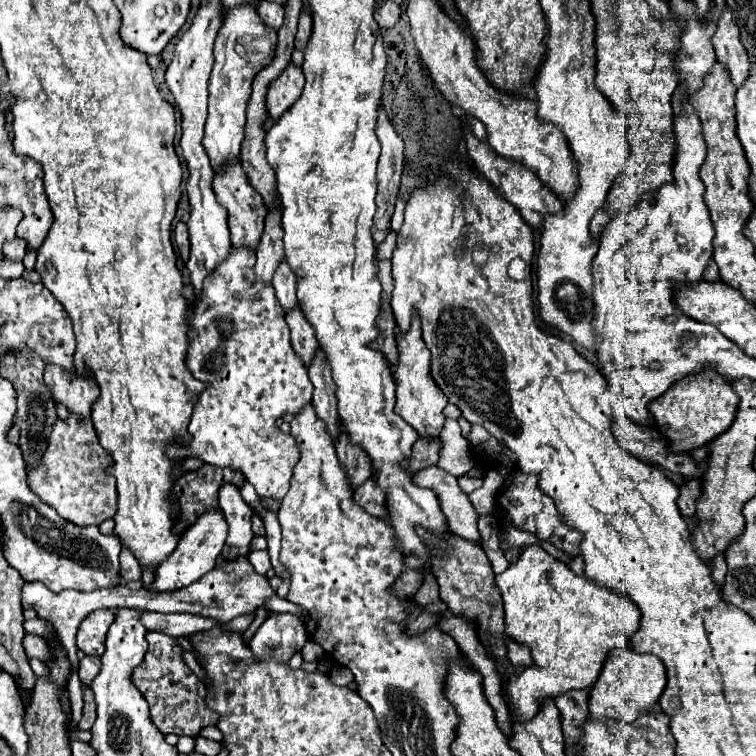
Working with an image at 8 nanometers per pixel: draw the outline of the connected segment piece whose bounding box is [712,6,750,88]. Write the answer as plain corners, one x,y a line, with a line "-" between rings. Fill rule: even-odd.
728,6
720,14
712,44
716,48
716,58
728,66
730,78
738,88
748,76
750,58
748,52
744,52
744,46
740,44
740,28
736,28
736,20
732,20
732,12
728,12

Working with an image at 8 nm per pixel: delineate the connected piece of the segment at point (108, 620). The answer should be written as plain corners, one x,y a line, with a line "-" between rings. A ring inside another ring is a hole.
100,610
100,612
92,612
92,616
88,616
88,620
84,620
84,624
80,624
78,628
78,636
76,636
76,646
90,656
102,656
104,654
104,640
106,640
106,632
110,628
110,624
114,622
114,614
110,610

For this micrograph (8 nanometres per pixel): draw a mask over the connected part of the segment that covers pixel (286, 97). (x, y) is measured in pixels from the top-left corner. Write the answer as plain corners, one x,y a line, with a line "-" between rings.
290,64
280,78
268,88
268,98
266,98
266,106
270,116
274,118
274,122
300,98
304,88
304,74
302,68

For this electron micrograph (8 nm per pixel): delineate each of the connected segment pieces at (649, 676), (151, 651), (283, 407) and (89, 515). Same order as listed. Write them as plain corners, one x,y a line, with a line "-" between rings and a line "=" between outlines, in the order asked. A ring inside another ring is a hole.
630,648
612,650
604,668
590,692
590,716
596,720
624,720
632,722
648,712
666,688
666,668
652,654
636,654
=
148,632
148,652
144,662
134,670
132,682
144,694
150,704
152,722
164,734
178,734
178,736
198,736
204,726
212,726
218,722
218,714
204,704
204,684
200,678
186,666
182,660
182,648
178,642
160,632
=
232,248
230,256
226,262
222,262
206,280
204,280
204,288
202,288
202,294
200,294
200,300
194,300
194,316
192,316
192,324
190,324
190,330
188,330
188,340
190,340
190,348
188,348
188,356
186,356
186,364
190,368
190,372
202,380
204,384
208,384
208,388
200,394
200,400
196,402
194,406
194,412
192,412
192,418
190,418
190,424
188,424
188,432
192,434
192,442
186,444
186,446
172,446
168,448
168,456
170,458
190,458
190,456
198,456
200,460
204,460
206,464
212,464
212,466
220,466
220,468
232,468
232,470
238,470
246,476
246,480
250,480
258,492
258,496
262,498
274,498
274,500
280,500
286,496
288,488
290,488
290,478
292,478
292,470
294,466
298,464
300,460
300,452
296,448
296,440
292,436
286,436
280,432
280,428
276,426
276,420
284,414
296,414
300,412
306,404
312,402
312,382
308,380
308,368
304,364
300,364
302,360
296,356
296,352
292,350
292,342
290,342
290,330
288,330
288,324
284,320
284,310
280,308
274,292
272,292
272,286
270,284
264,284
256,278
254,274
254,252
250,252
248,248
=
70,414
68,420
56,422
42,464
34,470
28,470
28,484
32,492
36,492
36,496
52,506
62,518
78,526
102,524
116,512
114,478
106,474
110,464
110,454
100,446
92,420
80,420

